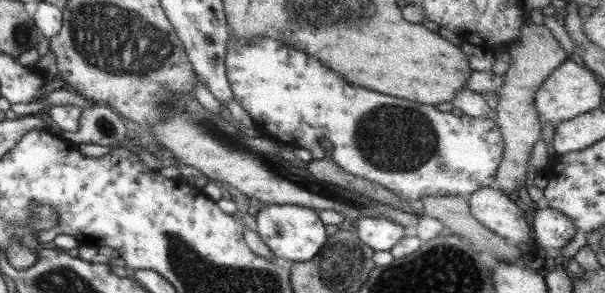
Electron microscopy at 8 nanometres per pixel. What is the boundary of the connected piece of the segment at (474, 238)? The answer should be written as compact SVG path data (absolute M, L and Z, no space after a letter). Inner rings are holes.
M421 197L423 215L443 224L446 232L465 237L477 251L489 251L497 261L515 261L519 251L506 240L485 229L470 213L466 197ZM513 247L513 253L509 249Z

